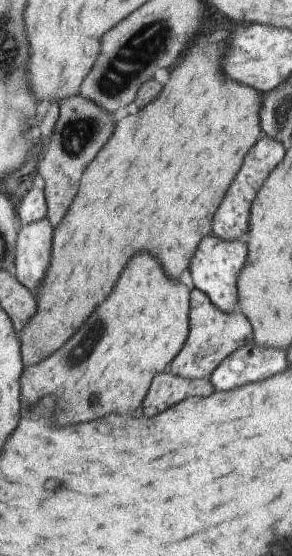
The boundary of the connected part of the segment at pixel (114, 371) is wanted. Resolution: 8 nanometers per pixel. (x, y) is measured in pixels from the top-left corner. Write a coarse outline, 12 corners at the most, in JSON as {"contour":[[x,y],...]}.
{"contour":[[136,253],[20,377],[58,423],[130,415],[186,339],[188,289]]}

